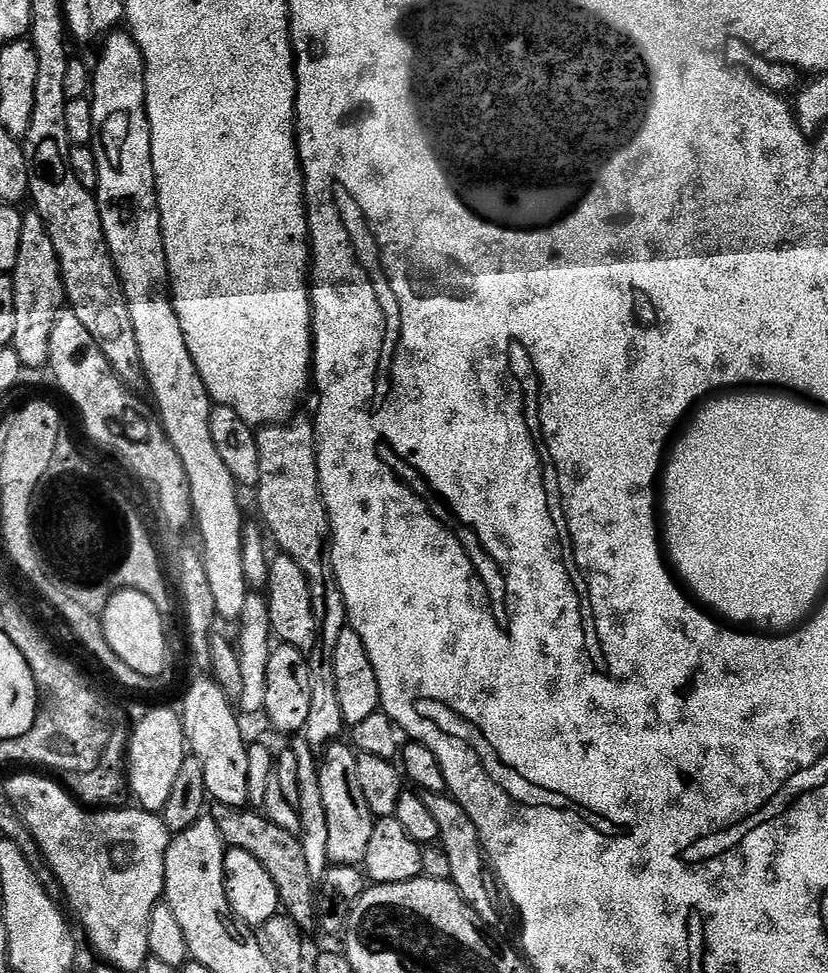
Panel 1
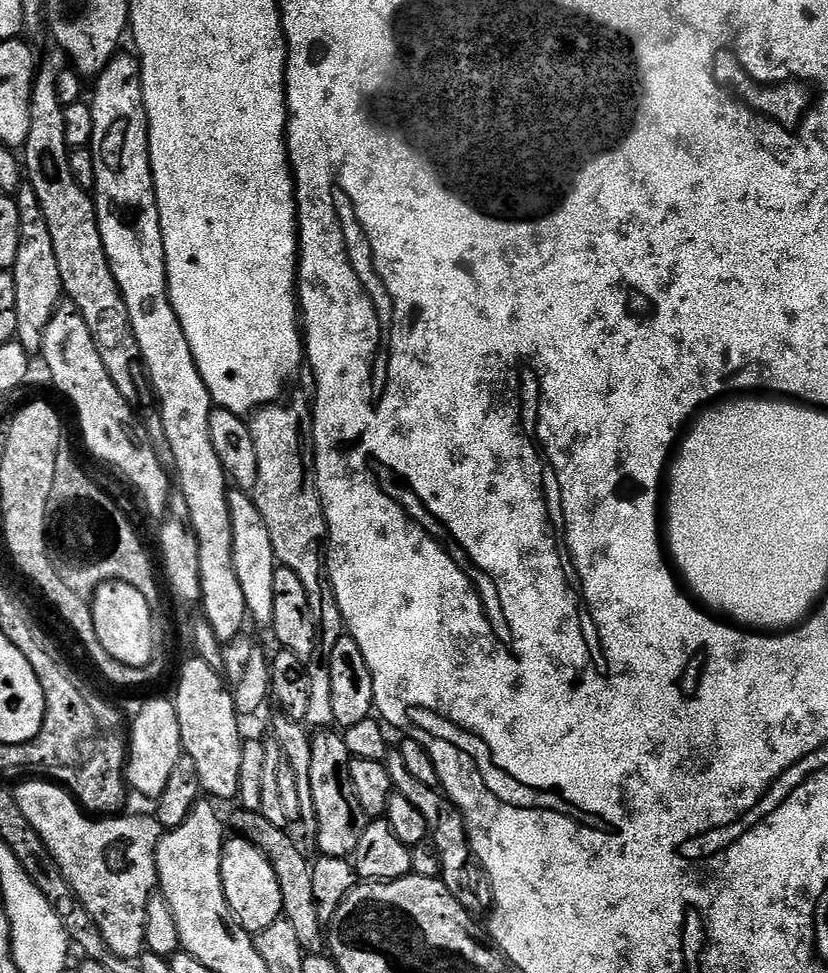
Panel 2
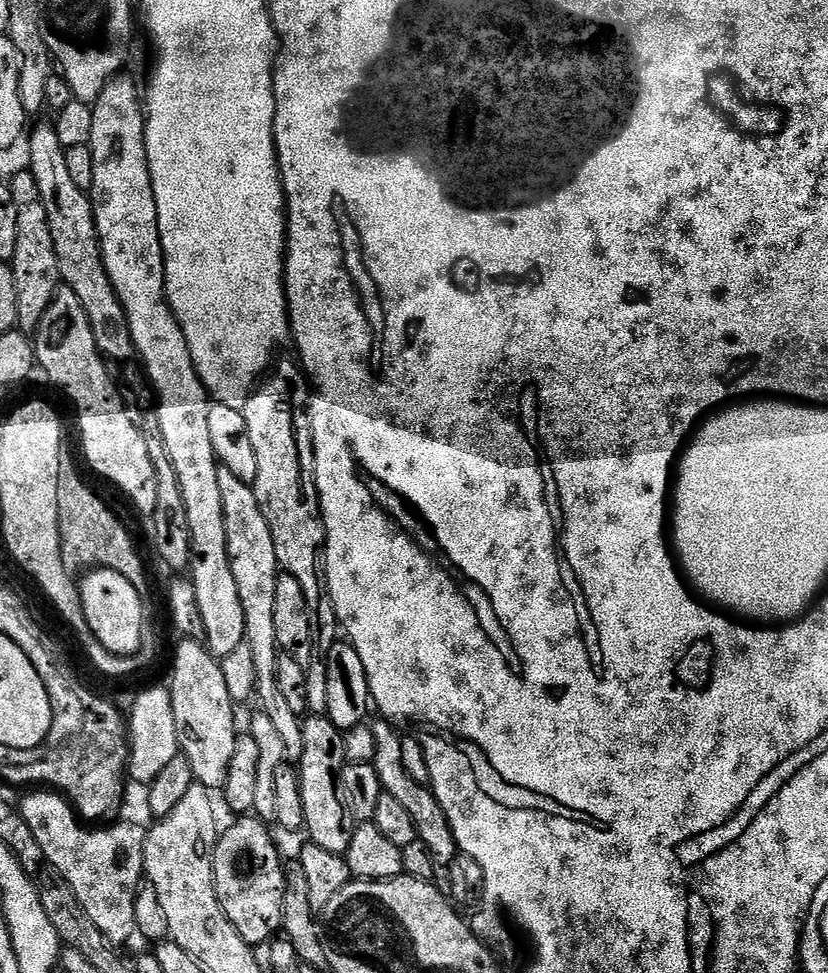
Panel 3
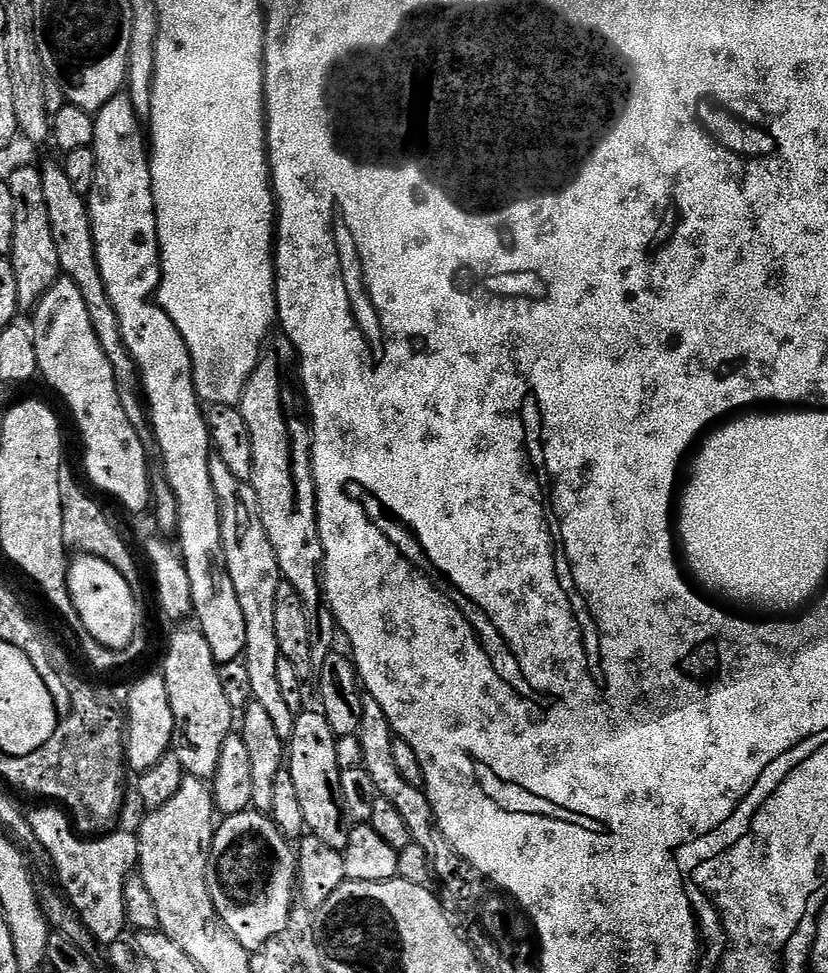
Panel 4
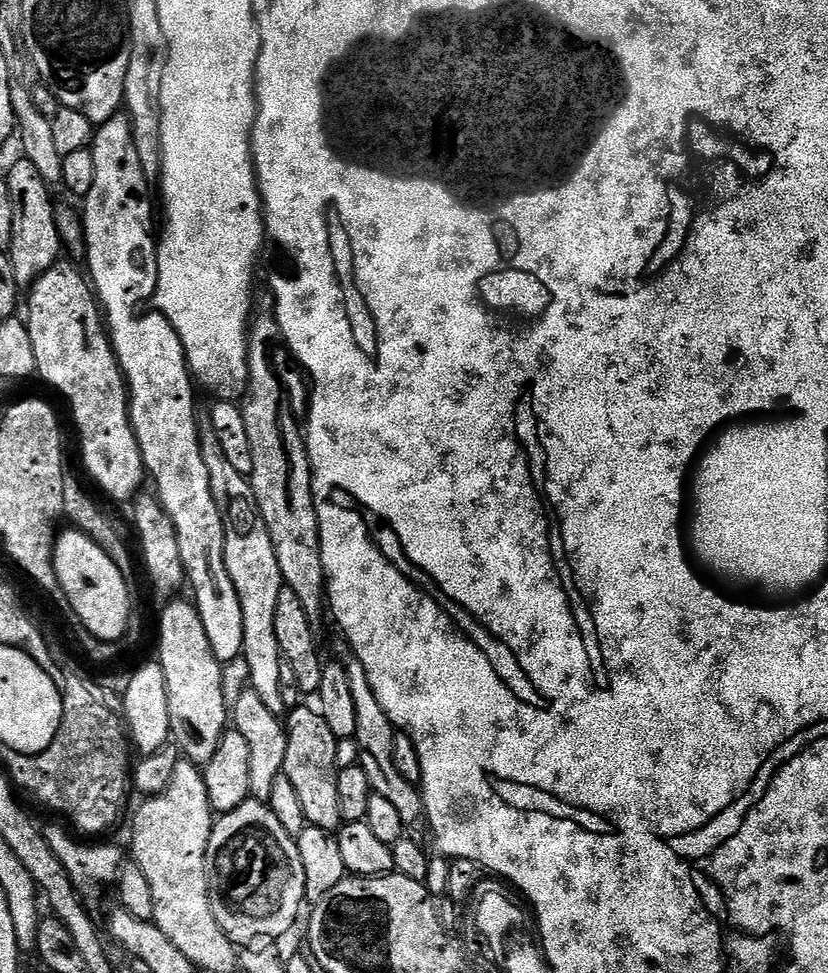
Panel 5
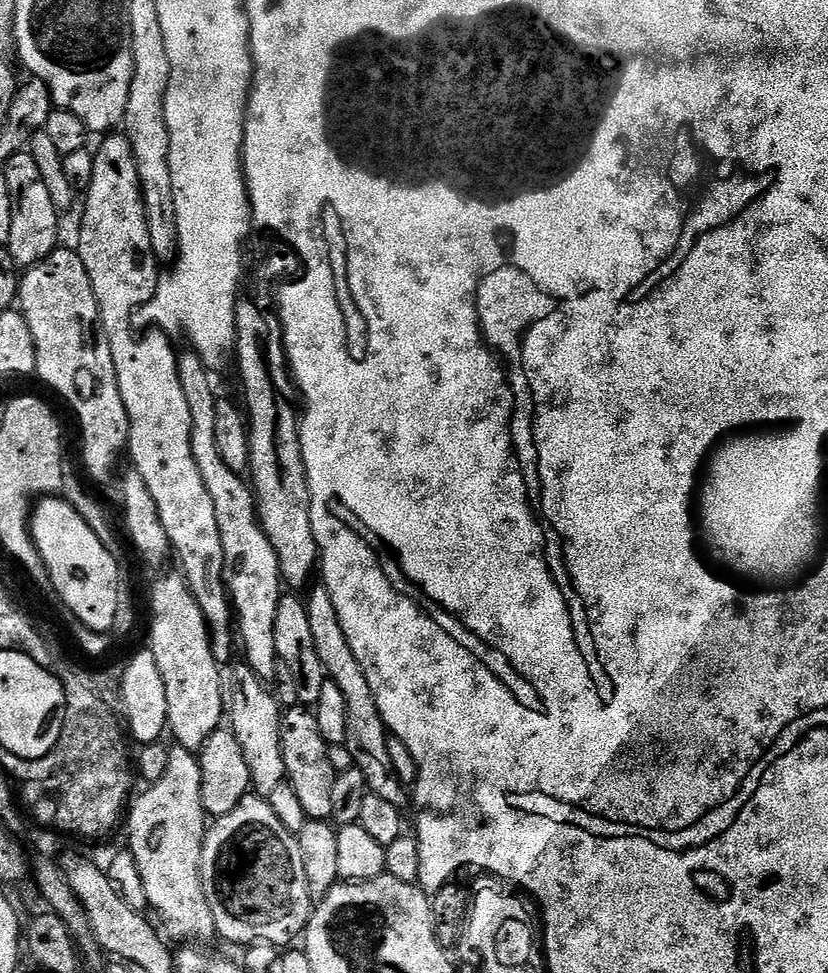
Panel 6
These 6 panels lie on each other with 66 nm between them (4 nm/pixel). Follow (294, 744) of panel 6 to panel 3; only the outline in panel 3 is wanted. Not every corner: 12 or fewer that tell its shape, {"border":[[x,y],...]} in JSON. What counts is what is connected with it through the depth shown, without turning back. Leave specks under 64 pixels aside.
{"border":[[327,715],[302,723],[304,828],[339,856],[354,831],[340,789],[344,733]]}

